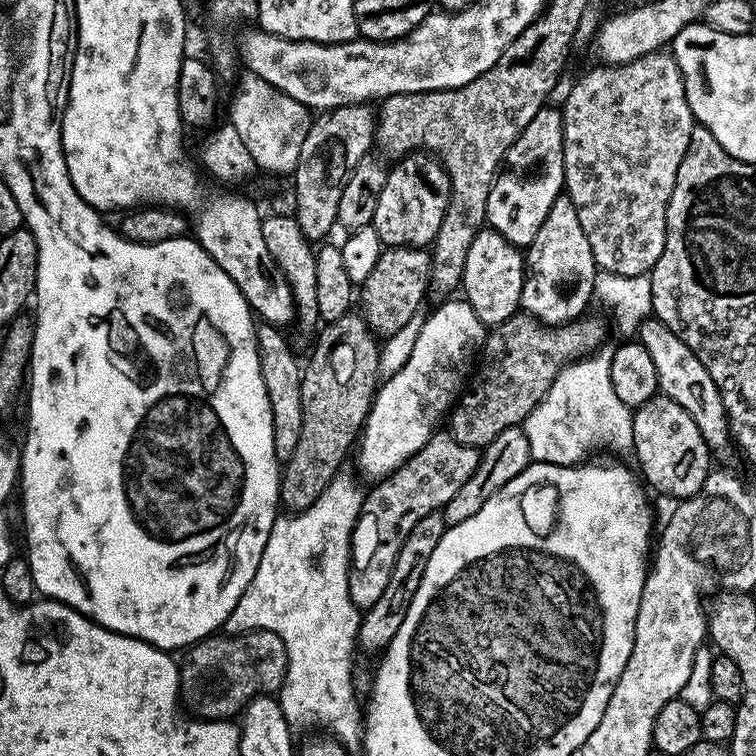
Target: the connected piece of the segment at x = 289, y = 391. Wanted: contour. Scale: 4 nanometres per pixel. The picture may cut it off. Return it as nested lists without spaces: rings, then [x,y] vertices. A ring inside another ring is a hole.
[[[256,324],[256,349],[258,366],[262,370],[262,382],[266,382],[266,394],[270,398],[270,414],[274,426],[274,454],[283,462],[294,454],[298,438],[302,435],[302,371],[301,361],[296,361],[288,340],[274,324]]]

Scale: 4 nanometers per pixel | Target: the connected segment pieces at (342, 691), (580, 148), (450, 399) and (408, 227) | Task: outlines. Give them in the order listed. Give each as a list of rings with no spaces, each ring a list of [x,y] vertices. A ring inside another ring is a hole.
[[[337,474],[330,482],[330,486],[326,486],[326,490],[322,492],[321,497],[313,506],[291,514],[280,514],[271,527],[270,538],[267,539],[266,548],[263,551],[262,558],[259,560],[258,570],[255,571],[254,578],[251,579],[250,585],[243,591],[242,597],[230,612],[224,623],[223,631],[228,634],[239,634],[242,632],[252,632],[254,629],[266,629],[272,633],[278,634],[282,638],[283,645],[286,646],[287,652],[287,670],[286,678],[283,686],[278,693],[278,698],[284,706],[284,717],[289,728],[299,730],[299,728],[310,728],[318,725],[322,728],[334,730],[333,735],[345,744],[347,749],[359,749],[362,744],[363,717],[362,706],[358,704],[354,684],[352,682],[352,648],[356,646],[357,630],[360,628],[361,611],[356,609],[352,599],[349,596],[349,562],[351,560],[351,542],[352,530],[360,516],[363,508],[364,494],[361,488],[345,474]]]
[[[667,51],[651,52],[634,62],[599,66],[588,72],[568,92],[562,103],[562,142],[564,143],[564,192],[574,202],[574,210],[578,210],[578,222],[582,222],[582,230],[586,233],[586,242],[590,242],[590,250],[596,259],[597,269],[613,272],[619,276],[643,276],[651,273],[654,265],[664,249],[666,242],[666,210],[670,202],[670,194],[674,190],[674,182],[678,178],[678,166],[682,166],[682,158],[686,154],[686,146],[690,146],[690,134],[694,127],[694,117],[684,89],[684,79],[676,59]]]
[[[448,298],[437,304],[440,305],[432,313],[429,311],[425,315],[422,330],[414,342],[414,350],[410,354],[410,358],[406,358],[406,366],[402,366],[402,370],[398,370],[393,376],[387,377],[377,387],[376,396],[372,399],[372,409],[369,410],[364,430],[360,433],[356,452],[358,464],[362,468],[363,474],[369,476],[369,481],[383,480],[395,468],[405,464],[414,453],[422,450],[422,446],[427,440],[432,439],[434,433],[439,429],[436,427],[439,426],[440,419],[443,416],[445,419],[449,415],[450,409],[457,403],[461,393],[465,391],[470,369],[473,367],[478,353],[484,347],[486,326],[478,318],[478,314],[474,314],[474,310],[469,306],[467,300]]]
[[[410,152],[388,168],[386,186],[378,194],[378,206],[370,227],[376,231],[381,245],[390,248],[427,249],[440,232],[442,218],[450,202],[452,187],[448,171],[431,152]]]

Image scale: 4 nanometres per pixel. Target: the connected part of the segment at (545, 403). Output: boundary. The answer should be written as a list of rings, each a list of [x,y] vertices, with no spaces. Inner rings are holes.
[[[608,346],[601,347],[599,350],[592,353],[587,358],[572,361],[571,364],[566,365],[564,369],[558,374],[558,378],[554,378],[554,382],[550,386],[550,390],[542,398],[542,402],[538,402],[538,406],[534,406],[534,410],[523,422],[524,433],[530,442],[533,453],[538,454],[539,463],[542,464],[562,464],[565,466],[575,466],[585,459],[584,456],[591,448],[596,448],[599,444],[605,444],[608,448],[613,448],[616,452],[632,452],[632,443],[634,442],[634,426],[632,425],[633,409],[626,406],[626,402],[622,402],[622,398],[618,398],[618,394],[614,394],[614,382],[610,382],[610,366],[612,365],[613,349]]]

